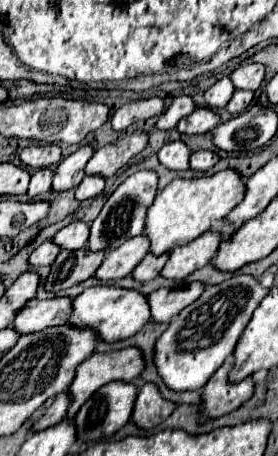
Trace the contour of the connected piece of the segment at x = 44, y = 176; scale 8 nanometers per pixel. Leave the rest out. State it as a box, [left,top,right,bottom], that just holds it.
[28,168,54,196]

